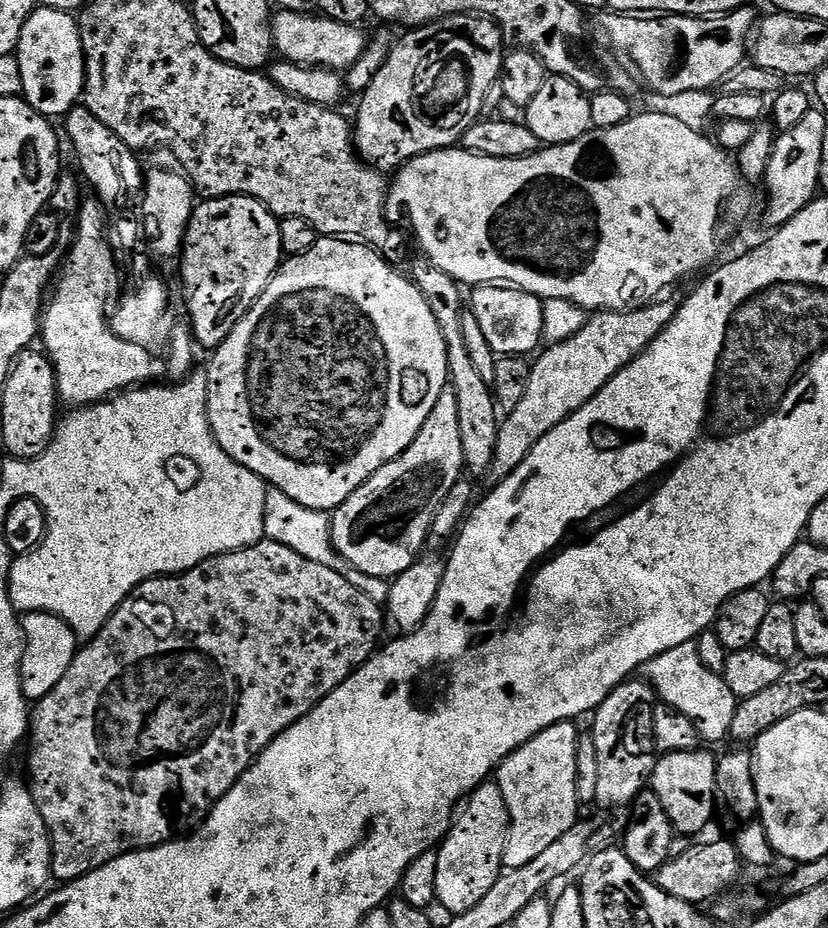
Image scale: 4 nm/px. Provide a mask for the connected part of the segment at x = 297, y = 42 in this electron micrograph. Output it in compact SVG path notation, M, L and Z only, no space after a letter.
M277 11L272 18L272 42L290 64L301 64L304 68L327 68L329 72L344 74L362 57L369 37L360 33L355 24L334 22L319 14Z

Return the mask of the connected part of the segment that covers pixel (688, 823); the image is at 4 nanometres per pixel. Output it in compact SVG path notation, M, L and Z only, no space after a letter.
M704 751L663 753L656 761L650 781L651 791L659 797L675 831L689 838L695 837L695 832L702 831L711 822L716 812L716 800L718 804L717 757Z

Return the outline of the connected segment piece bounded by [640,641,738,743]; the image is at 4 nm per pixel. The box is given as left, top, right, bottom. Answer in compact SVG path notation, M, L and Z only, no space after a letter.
M696 641L683 643L658 655L640 670L645 681L657 692L657 697L672 708L681 710L699 728L703 741L718 742L729 737L738 698L726 686L723 677L708 671L698 658Z

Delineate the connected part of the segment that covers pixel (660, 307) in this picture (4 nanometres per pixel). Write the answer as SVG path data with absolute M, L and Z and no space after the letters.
M661 298L635 312L600 310L585 319L578 334L557 344L548 344L532 360L522 402L518 402L514 411L500 421L498 446L494 448L494 462L490 469L493 481L507 478L528 457L530 450L534 450L534 446L554 430L554 426L586 406L586 402L590 402L590 398L594 398L594 394L598 394L598 390L602 390L618 370L637 360L656 341L658 334L668 329L676 317L676 309L675 303Z

